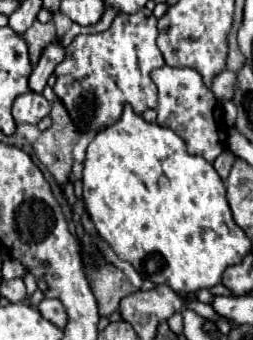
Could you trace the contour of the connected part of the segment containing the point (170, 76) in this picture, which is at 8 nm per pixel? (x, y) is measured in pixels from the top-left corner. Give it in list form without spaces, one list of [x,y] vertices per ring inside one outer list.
[[[163,66],[153,70],[153,82],[159,88],[159,106],[157,106],[157,124],[171,128],[179,134],[185,144],[187,152],[213,162],[225,148],[227,148],[227,128],[219,126],[215,118],[217,100],[213,92],[203,86],[201,76],[191,68],[171,68]]]

